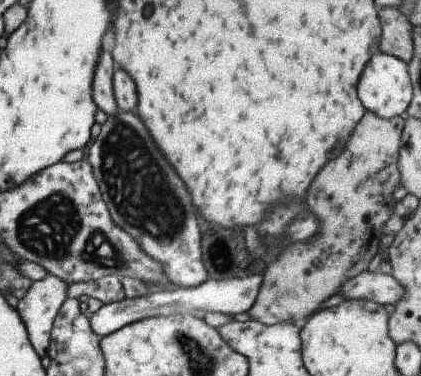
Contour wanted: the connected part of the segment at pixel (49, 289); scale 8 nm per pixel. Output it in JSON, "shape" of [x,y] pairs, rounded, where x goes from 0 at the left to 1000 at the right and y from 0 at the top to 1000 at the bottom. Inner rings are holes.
{"shape":[[[107,729],[100,742],[74,750],[69,771],[40,798],[40,835],[64,878],[78,931],[95,949],[107,947],[126,846],[162,787],[154,745],[140,745],[126,729]]]}

